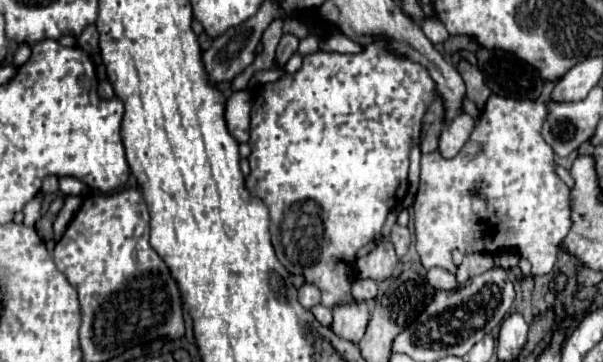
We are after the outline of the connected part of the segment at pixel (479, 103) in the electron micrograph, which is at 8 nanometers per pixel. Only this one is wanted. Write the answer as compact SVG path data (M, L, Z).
M460 61L458 71L460 71L460 75L462 75L464 83L466 83L466 97L470 101L474 101L478 109L482 109L486 99L490 97L490 89L484 85L484 77L482 77L480 69L470 65L468 61Z

